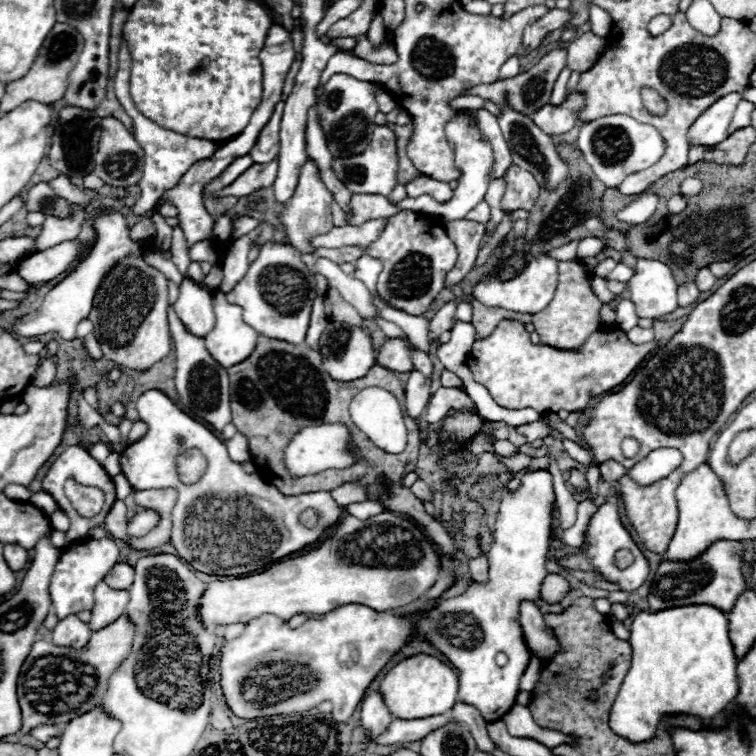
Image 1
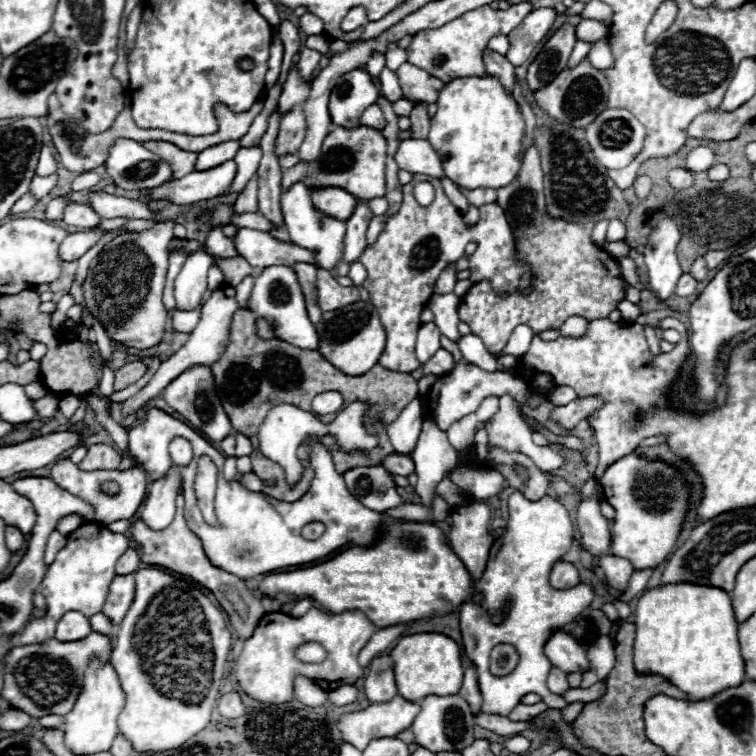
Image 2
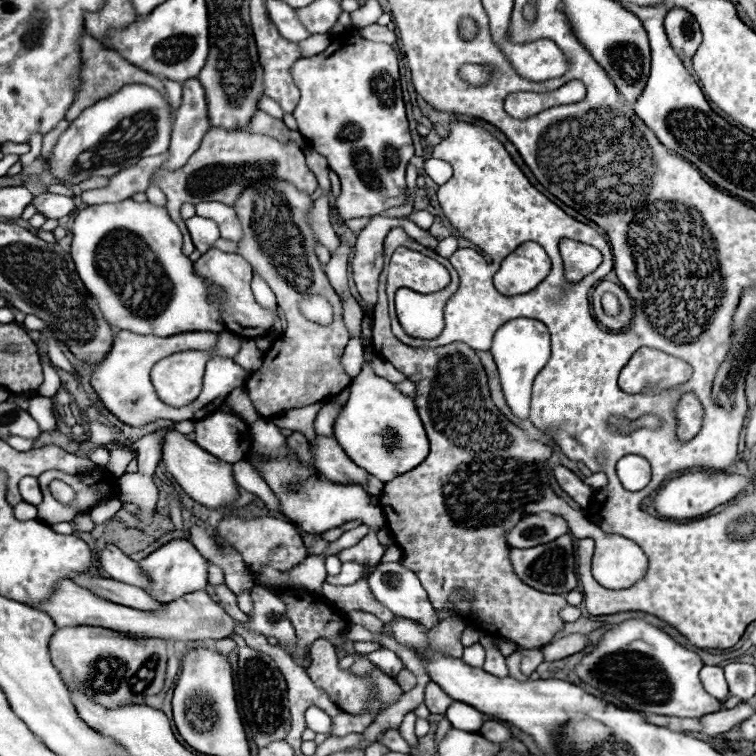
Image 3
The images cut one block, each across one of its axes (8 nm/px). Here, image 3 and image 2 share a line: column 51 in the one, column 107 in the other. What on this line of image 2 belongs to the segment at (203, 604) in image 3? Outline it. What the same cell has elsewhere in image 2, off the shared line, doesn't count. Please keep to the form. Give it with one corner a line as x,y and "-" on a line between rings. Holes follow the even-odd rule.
126,574
126,576
116,576
114,582
110,584
110,592
108,598
104,602
102,612
114,622
120,624
126,610
130,608
130,604
134,602
134,592
136,592
136,582
134,582
136,574

